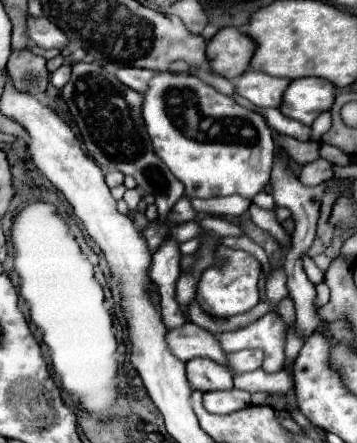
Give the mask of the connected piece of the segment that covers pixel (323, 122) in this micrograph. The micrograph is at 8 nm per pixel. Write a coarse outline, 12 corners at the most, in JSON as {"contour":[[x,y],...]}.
{"contour":[[330,112],[312,122],[312,140],[318,142],[330,128]]}

